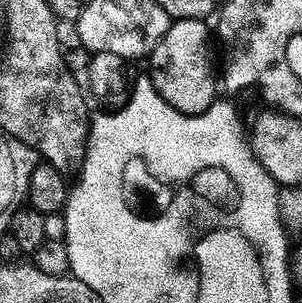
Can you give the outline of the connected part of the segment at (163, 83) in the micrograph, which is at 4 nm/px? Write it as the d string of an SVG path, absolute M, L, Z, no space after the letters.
M200 19L175 20L150 55L150 75L155 89L170 106L191 116L205 112L218 96L218 78L214 76L208 26L207 21Z

